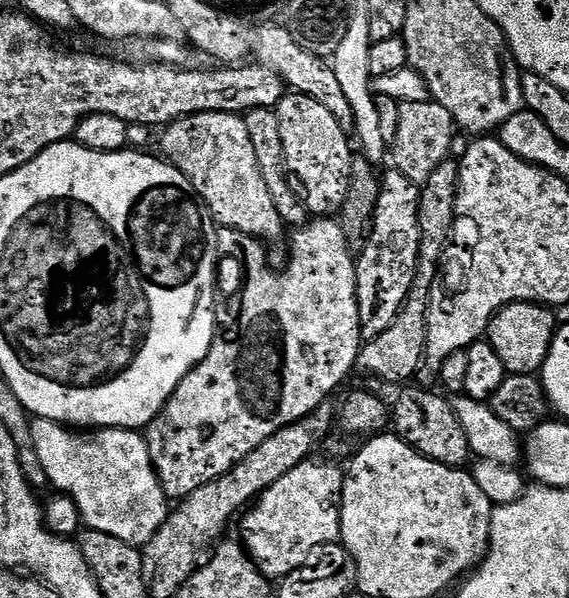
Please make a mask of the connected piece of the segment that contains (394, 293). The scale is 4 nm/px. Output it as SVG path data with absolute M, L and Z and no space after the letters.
M394 168L388 169L389 172L386 175L382 175L379 183L379 195L377 196L377 212L375 213L375 219L371 225L371 234L367 238L367 243L363 246L363 249L358 251L357 261L355 264L355 279L357 280L357 304L359 305L359 327L363 329L364 339L370 340L381 336L381 332L385 332L392 326L397 320L399 313L403 311L403 306L407 303L407 297L409 292L413 288L413 280L415 279L415 270L419 267L419 245L421 244L421 228L419 227L419 196L421 193L421 187L413 180L409 180L409 176L405 176L399 170Z

